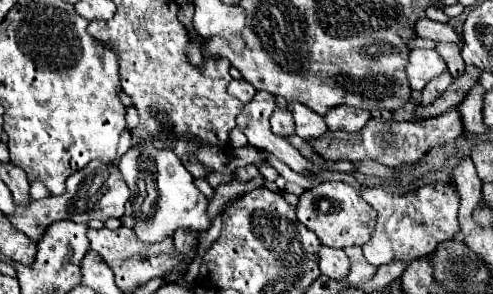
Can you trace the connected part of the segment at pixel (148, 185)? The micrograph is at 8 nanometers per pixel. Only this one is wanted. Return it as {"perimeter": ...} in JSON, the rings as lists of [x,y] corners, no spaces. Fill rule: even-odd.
{"perimeter":[[[138,141],[122,155],[118,167],[132,191],[122,223],[134,229],[142,241],[162,241],[166,235],[174,235],[174,231],[182,227],[192,231],[206,231],[210,227],[206,213],[208,199],[196,189],[190,171],[172,149],[156,149],[152,141]]]}

